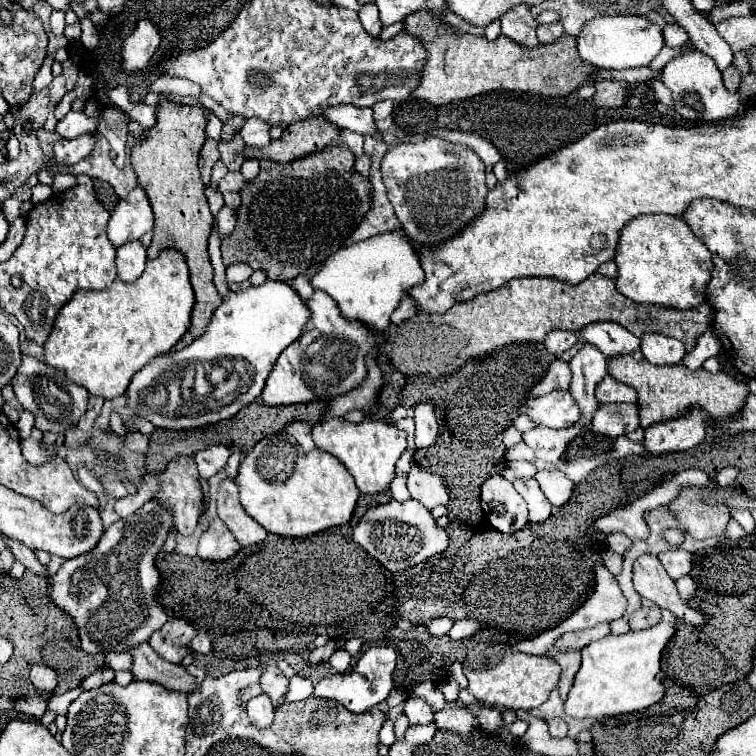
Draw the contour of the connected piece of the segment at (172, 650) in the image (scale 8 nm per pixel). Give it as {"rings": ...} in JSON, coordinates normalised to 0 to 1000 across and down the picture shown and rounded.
{"rings":[[[225,819],[212,835],[198,843],[198,856],[222,877],[238,877],[249,858],[243,858],[259,840],[259,832],[243,819]]]}

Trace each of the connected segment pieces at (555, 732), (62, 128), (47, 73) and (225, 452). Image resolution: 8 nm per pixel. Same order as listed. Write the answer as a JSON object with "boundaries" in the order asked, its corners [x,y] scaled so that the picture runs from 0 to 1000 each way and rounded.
{"boundaries":[[[[728,948],[728,951],[720,951],[720,954],[725,956],[725,964],[728,964],[730,975],[738,975],[738,978],[749,975],[751,962],[749,962],[749,954],[743,948]]],[[[93,147],[77,165],[74,165],[74,176],[79,181],[87,181],[87,184],[98,184],[114,173],[127,173],[127,163],[130,157],[119,157],[114,155],[111,149],[98,149]]],[[[61,73],[58,75],[58,83],[56,83],[56,89],[50,91],[50,97],[48,97],[48,104],[45,104],[45,120],[56,120],[66,107],[69,107],[69,83],[71,83],[71,78],[66,75],[66,73]]],[[[286,589],[286,591],[278,591],[278,594],[262,597],[262,602],[257,602],[257,607],[259,607],[259,615],[262,615],[265,631],[278,634],[291,620],[296,620],[302,602],[304,602],[304,594],[299,589]]]]}

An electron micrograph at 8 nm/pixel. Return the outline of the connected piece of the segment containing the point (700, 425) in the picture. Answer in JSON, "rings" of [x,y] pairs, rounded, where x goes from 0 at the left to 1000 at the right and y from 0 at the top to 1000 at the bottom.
{"rings":[[[918,544],[918,549],[905,549],[886,560],[868,560],[852,567],[849,591],[860,602],[910,597],[934,578],[931,554],[934,549],[929,549],[929,544]]]}

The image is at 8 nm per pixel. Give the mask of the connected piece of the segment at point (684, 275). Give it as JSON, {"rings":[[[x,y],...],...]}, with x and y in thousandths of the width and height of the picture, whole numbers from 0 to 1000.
{"rings":[[[847,284],[831,292],[820,306],[812,348],[817,353],[815,382],[841,401],[865,401],[894,409],[913,409],[931,401],[929,380],[934,380],[942,353],[939,335],[897,287]]]}

